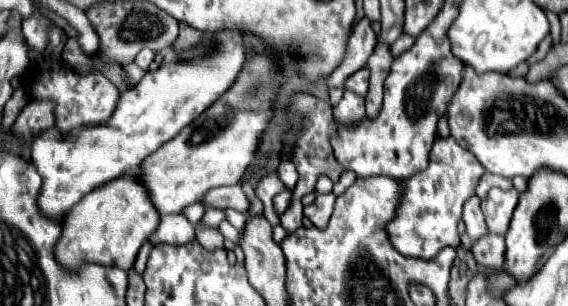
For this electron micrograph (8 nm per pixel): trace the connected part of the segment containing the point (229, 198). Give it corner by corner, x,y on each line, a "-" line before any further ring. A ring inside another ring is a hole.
240,184
234,186
222,186
222,188
212,188
206,196
204,202
212,208
234,208
242,214
250,212
250,198
242,192

